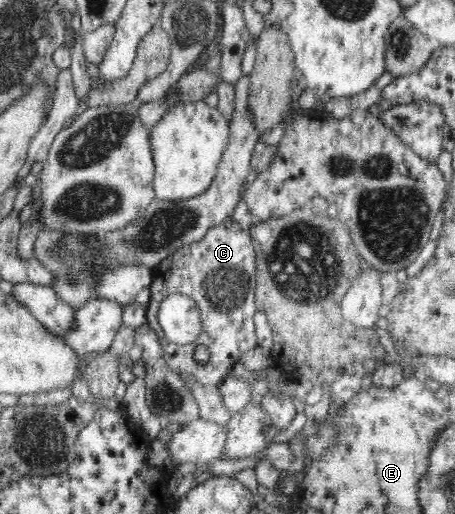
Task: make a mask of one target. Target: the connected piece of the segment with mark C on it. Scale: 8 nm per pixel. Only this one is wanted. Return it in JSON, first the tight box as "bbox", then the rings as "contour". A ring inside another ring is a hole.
{"bbox":[146,216,257,389],"contour":[[[228,216],[221,224],[211,227],[205,236],[202,236],[200,241],[186,244],[178,248],[173,254],[170,254],[165,260],[162,260],[157,266],[153,268],[153,285],[149,288],[151,290],[150,300],[147,306],[146,317],[149,328],[155,331],[159,345],[164,349],[170,342],[165,338],[163,329],[157,320],[157,310],[159,304],[163,302],[164,298],[169,295],[183,294],[193,297],[199,311],[201,311],[201,321],[203,321],[203,332],[199,334],[197,340],[191,344],[184,345],[181,350],[177,350],[177,356],[167,356],[165,354],[164,360],[168,366],[175,366],[175,358],[183,360],[179,364],[185,364],[185,370],[189,375],[195,374],[196,380],[205,388],[217,389],[225,377],[227,377],[234,365],[240,360],[243,354],[248,351],[250,353],[257,347],[256,328],[254,327],[254,316],[257,314],[255,308],[255,288],[256,288],[256,250],[254,249],[252,238],[250,237],[241,225]],[[198,344],[207,346],[211,351],[209,354],[209,362],[205,366],[201,366],[194,359],[195,347]]]}

